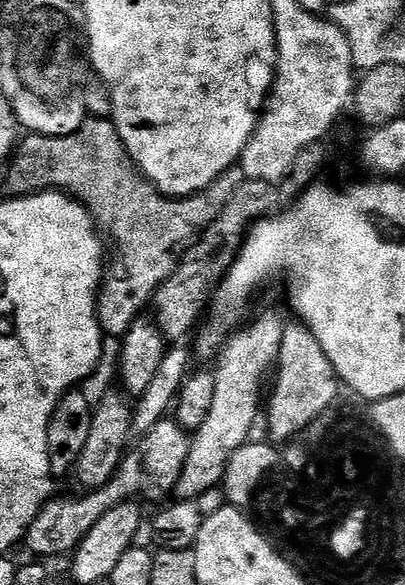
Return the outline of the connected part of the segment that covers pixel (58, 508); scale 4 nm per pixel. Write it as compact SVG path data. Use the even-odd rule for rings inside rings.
M175 418L161 419L149 432L137 438L133 447L131 444L127 448L112 478L98 487L80 493L84 495L72 495L69 499L49 499L38 517L34 517L34 521L28 526L22 540L23 546L28 546L36 554L33 556L44 561L49 561L48 559L54 558L55 555L67 556L75 552L86 533L90 533L90 529L94 529L94 525L98 525L98 521L102 521L102 517L106 517L110 509L129 501L160 499L167 491L169 494L175 488L176 477L186 459L189 442L189 436Z

